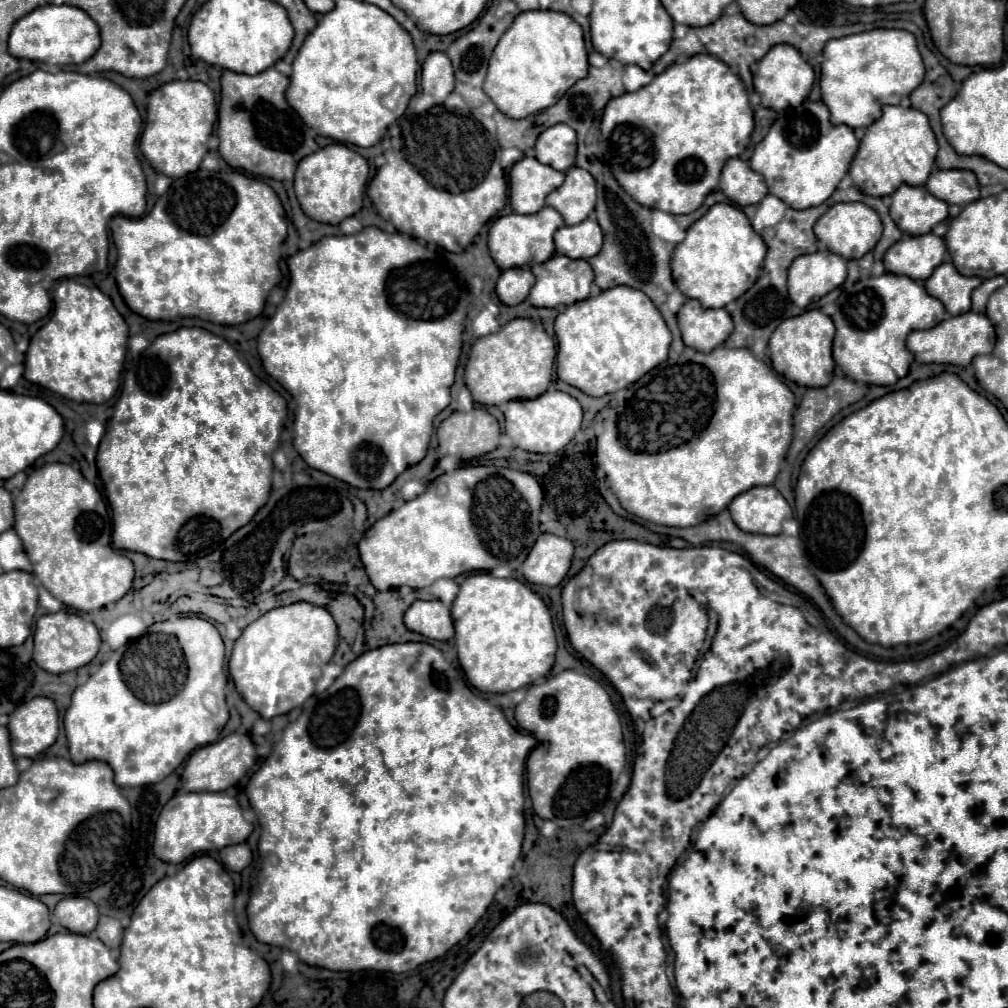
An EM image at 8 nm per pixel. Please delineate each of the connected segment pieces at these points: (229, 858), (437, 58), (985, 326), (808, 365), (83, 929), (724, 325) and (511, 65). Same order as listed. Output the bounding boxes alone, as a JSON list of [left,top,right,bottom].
[[220,843,252,871],[420,53,454,101],[906,311,996,367],[770,309,834,387],[54,897,98,935],[676,299,734,353],[484,11,588,119]]

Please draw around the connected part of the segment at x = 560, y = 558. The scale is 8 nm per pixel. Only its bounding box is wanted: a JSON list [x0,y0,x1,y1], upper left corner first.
[520,521,574,585]

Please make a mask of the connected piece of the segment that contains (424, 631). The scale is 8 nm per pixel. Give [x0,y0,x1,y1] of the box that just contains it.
[404,599,454,641]

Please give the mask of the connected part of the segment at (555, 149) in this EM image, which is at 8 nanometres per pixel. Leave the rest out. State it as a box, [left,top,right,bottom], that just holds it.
[536,123,576,171]

